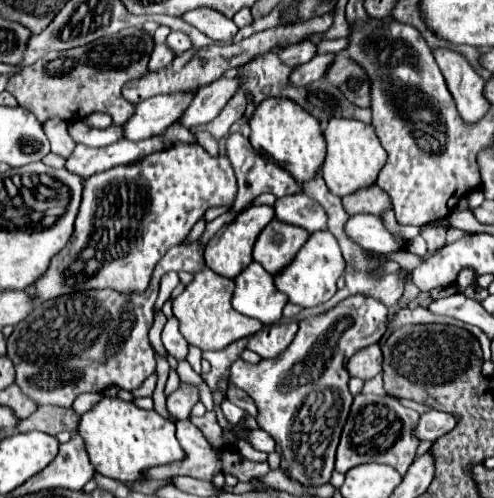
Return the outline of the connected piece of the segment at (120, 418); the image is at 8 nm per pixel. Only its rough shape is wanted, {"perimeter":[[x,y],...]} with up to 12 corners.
{"perimeter":[[102,396],[78,434],[118,482],[184,460],[176,424]]}

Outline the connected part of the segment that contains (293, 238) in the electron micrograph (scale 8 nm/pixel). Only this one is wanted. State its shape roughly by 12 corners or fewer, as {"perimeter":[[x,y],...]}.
{"perimeter":[[274,218],[254,244],[270,274],[288,266],[308,230]]}

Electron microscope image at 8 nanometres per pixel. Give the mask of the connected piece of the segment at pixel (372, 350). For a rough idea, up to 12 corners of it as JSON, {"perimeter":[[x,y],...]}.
{"perimeter":[[378,344],[356,352],[348,362],[350,376],[370,380],[382,372]]}

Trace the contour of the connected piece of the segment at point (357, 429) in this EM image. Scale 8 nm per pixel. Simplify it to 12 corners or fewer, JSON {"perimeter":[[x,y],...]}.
{"perimeter":[[354,396],[336,472],[364,462],[402,476],[420,414],[398,398]]}

